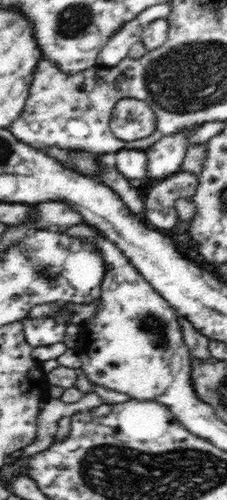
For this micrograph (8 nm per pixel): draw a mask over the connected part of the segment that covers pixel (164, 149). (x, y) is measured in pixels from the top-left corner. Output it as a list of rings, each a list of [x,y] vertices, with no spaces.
[[[193,125],[191,129],[162,137],[146,149],[146,176],[149,179],[164,179],[182,170],[186,147],[191,144],[188,137],[197,126]]]

